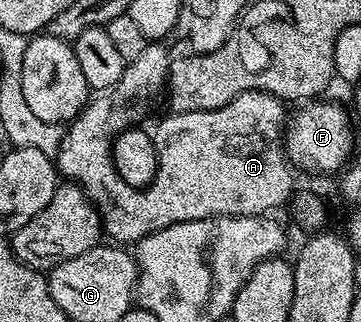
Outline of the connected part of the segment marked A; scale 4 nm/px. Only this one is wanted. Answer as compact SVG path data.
M165 44L146 45L143 56L126 65L119 84L108 92L90 97L81 115L68 123L55 155L58 175L85 191L85 197L97 209L104 233L108 237L110 234L113 237L110 239L117 244L136 244L151 232L159 232L163 228L171 228L171 224L183 224L191 220L265 216L277 212L273 210L279 209L285 201L286 205L295 194L295 170L286 155L283 141L283 131L287 126L287 106L273 94L265 94L261 90L243 92L235 96L231 104L223 104L223 108L218 110L170 113L169 118L158 124L153 134L153 143L157 145L157 171L151 184L142 190L127 184L113 166L113 139L134 125L133 110L129 106L135 105L137 98L149 102L160 90L162 93L166 89L170 69L169 50Z

